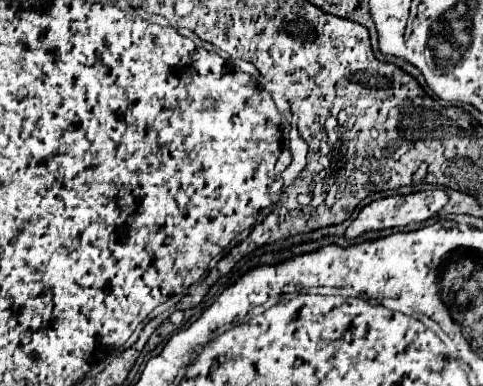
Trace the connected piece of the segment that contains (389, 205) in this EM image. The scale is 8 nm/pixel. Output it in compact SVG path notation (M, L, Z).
M427 190L427 192L417 192L417 194L407 194L407 196L391 196L383 200L373 200L369 206L365 206L359 216L353 220L353 224L345 230L345 238L353 240L359 238L365 232L375 232L375 230L389 230L395 226L409 226L415 222L423 222L431 216L435 216L437 210L441 210L447 204L447 194L443 190Z

